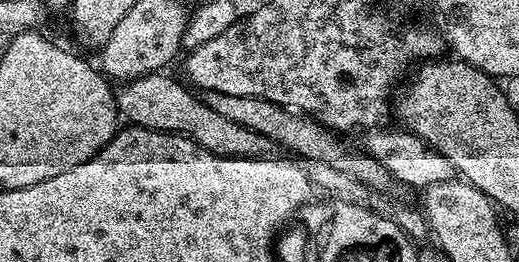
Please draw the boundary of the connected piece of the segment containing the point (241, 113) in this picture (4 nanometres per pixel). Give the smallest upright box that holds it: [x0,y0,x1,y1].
[208,92,392,192]

